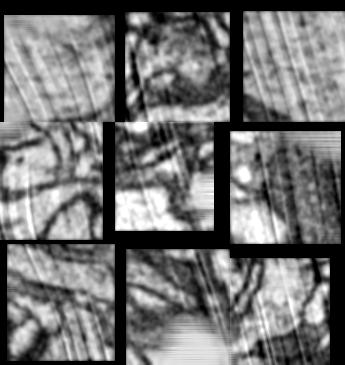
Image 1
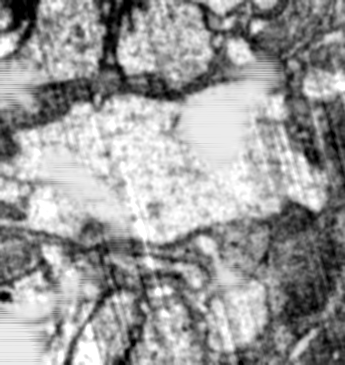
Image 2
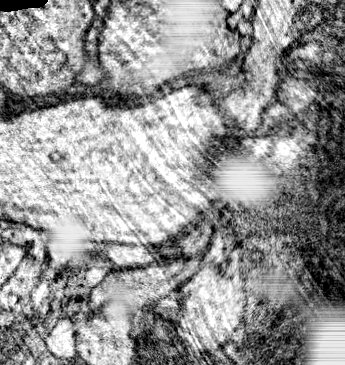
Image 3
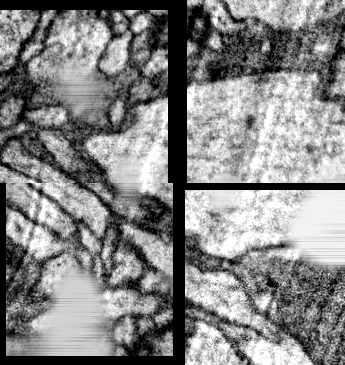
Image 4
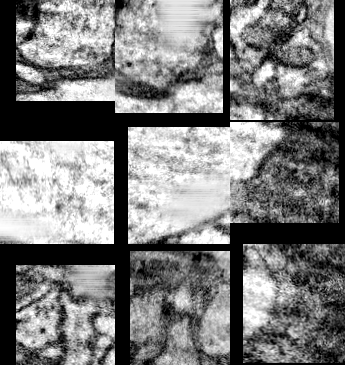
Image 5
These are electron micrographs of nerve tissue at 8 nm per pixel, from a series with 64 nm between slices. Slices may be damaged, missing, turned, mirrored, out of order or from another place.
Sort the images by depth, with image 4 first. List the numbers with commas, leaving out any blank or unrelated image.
4, 1, 2, 5, 3

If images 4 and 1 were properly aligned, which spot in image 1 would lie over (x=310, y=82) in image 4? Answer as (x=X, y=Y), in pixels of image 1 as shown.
(x=172, y=197)

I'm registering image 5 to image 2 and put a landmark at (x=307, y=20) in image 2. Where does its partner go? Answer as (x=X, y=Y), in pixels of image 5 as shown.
(x=280, y=18)

